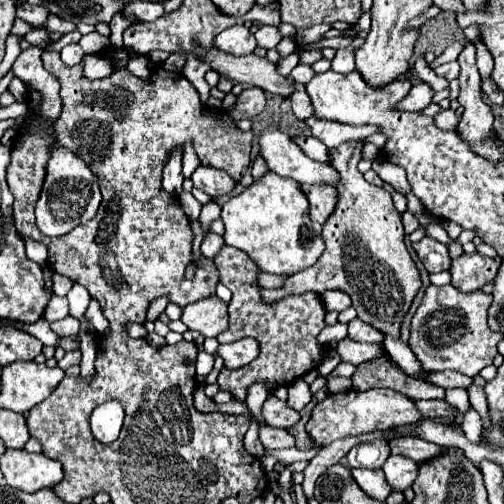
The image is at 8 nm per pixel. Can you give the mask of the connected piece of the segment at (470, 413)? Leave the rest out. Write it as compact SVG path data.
M470 407L463 416L462 421L462 430L464 431L467 439L469 439L471 442L491 447L491 449L499 449L497 445L491 445L481 441L480 431L482 431L482 429L482 420L480 415L472 407Z

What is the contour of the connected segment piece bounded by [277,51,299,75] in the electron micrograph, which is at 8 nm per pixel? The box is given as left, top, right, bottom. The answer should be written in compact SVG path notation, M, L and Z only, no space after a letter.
M293 51L289 57L285 57L281 63L277 63L277 69L279 69L279 73L289 75L291 69L293 69L297 63L299 63L299 51Z

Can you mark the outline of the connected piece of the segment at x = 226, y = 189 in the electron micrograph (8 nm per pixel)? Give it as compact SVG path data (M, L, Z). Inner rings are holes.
M197 167L195 173L191 175L191 181L197 189L205 191L209 197L221 197L221 195L227 195L233 191L233 187L237 185L237 181L227 175L225 171L221 169L211 169L211 167Z

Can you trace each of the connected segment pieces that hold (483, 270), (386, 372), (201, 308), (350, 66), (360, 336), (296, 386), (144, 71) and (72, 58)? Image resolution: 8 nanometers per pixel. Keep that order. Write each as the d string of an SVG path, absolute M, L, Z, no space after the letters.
M463 253L461 257L451 261L449 267L451 283L463 293L477 291L481 289L481 285L493 281L493 277L497 275L497 267L499 267L499 257L489 259L479 253L471 253L471 255Z
M387 357L373 359L369 363L361 363L351 379L353 379L353 389L357 389L357 391L385 387L385 389L399 391L413 401L417 401L417 399L445 399L445 389L405 375L395 363L389 363Z
M207 297L193 305L183 307L181 321L199 331L203 337L217 337L227 329L227 305L219 297Z
M355 37L347 47L337 49L336 55L331 62L331 69L341 74L355 70L355 52L357 47L361 47L363 43L365 43L365 37Z
M351 319L349 321L349 337L355 341L363 341L363 343L383 343L383 333L377 331L375 327L363 323L361 319Z
M297 379L295 383L289 385L287 405L289 405L291 409L301 411L309 401L311 401L311 391L309 391L309 387L305 387L305 381L303 381L303 379Z
M139 55L139 57L133 57L129 59L127 63L127 69L137 75L139 79L147 79L151 75L151 69L149 69L149 59L145 55Z
M78 43L69 44L60 51L60 57L67 66L79 64L84 56L84 52Z

